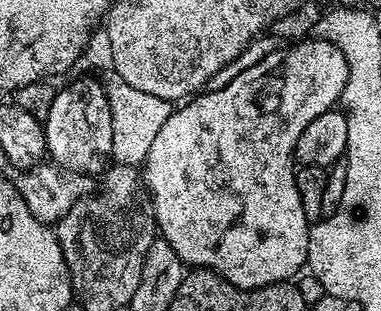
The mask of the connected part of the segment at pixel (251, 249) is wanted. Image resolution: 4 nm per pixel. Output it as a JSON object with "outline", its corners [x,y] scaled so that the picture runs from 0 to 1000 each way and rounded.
{"outline":[[[816,116],[814,132],[782,132],[753,158],[730,158],[701,183],[680,190],[669,209],[627,219],[625,238],[583,286],[551,286],[522,296],[486,331],[470,334],[441,370],[430,408],[409,434],[409,450],[388,486],[367,553],[394,621],[394,650],[404,669],[404,717],[423,772],[436,775],[472,820],[480,855],[512,865],[551,865],[575,878],[598,910],[633,929],[680,929],[696,916],[735,916],[780,894],[795,875],[814,823],[816,714],[798,691],[798,653],[787,653],[787,614],[777,614],[777,521],[772,466],[787,447],[787,421],[840,370],[869,360],[890,334],[903,267],[913,267],[913,203],[892,164],[866,132]]]}

